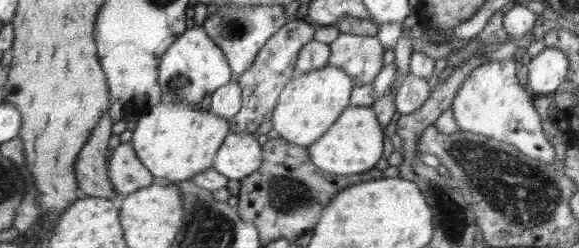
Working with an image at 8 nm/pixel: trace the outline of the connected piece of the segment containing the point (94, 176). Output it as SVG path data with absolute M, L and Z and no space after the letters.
M105 112L76 160L76 179L82 196L109 200L119 197L108 173L108 159L111 155L108 142L114 136L111 131L113 124L111 116Z

